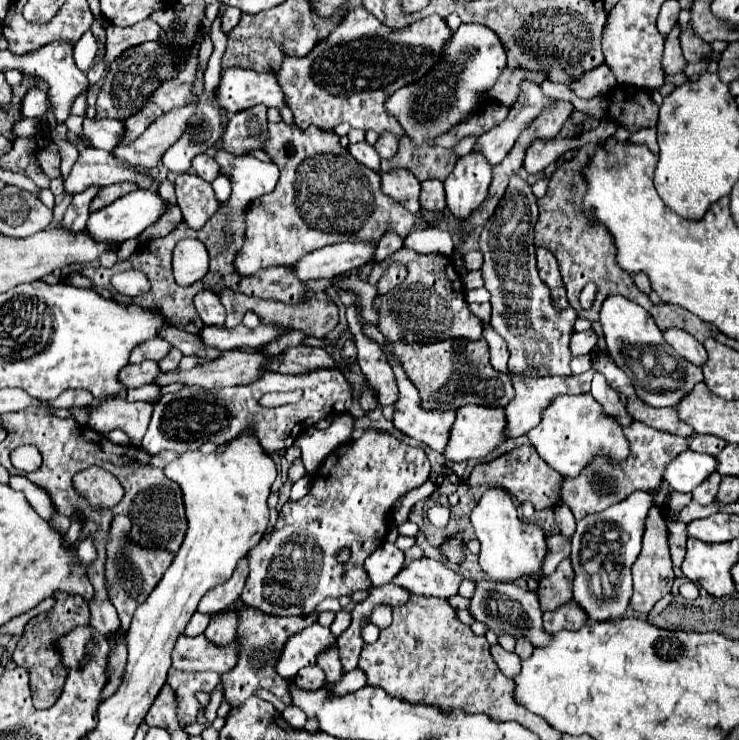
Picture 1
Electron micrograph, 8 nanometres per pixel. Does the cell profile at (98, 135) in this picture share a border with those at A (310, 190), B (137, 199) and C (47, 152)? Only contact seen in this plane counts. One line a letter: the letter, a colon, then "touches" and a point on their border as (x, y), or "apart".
A: apart
B: apart
C: apart

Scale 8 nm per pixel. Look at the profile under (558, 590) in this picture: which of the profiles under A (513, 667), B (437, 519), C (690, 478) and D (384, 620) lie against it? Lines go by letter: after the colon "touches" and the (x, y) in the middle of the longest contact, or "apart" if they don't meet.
A: apart
B: apart
C: apart
D: apart

